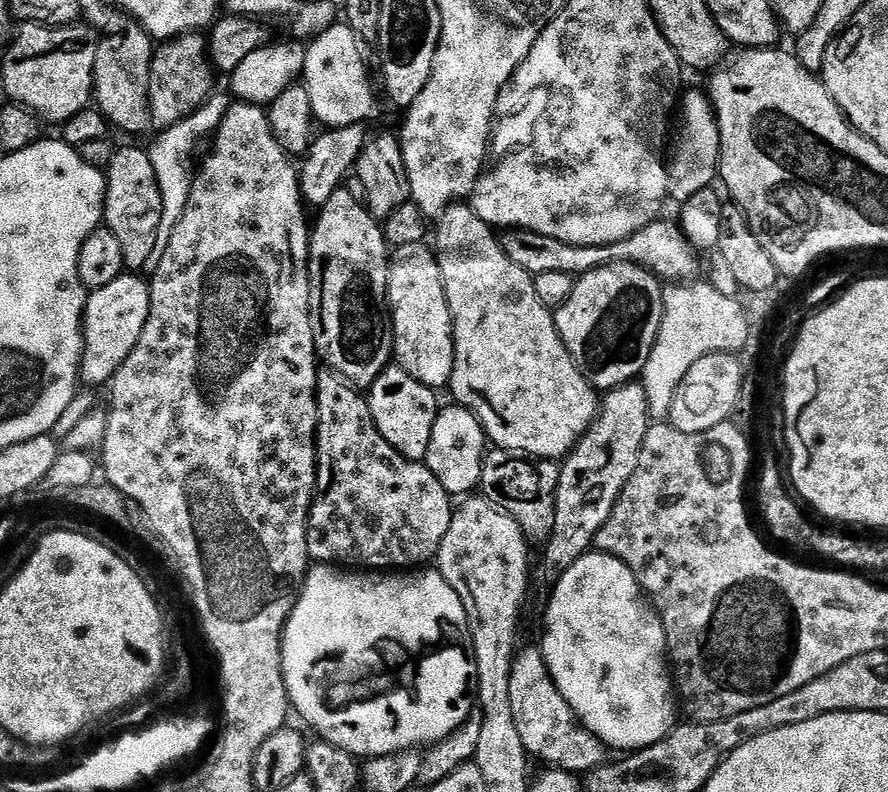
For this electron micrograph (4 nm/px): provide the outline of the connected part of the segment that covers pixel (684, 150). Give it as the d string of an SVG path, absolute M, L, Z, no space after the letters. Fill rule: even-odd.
M703 91L683 93L679 109L680 137L676 140L676 153L668 165L668 190L671 199L683 202L702 188L713 187L718 180L720 167L720 131L716 125L716 113L712 110L711 99Z

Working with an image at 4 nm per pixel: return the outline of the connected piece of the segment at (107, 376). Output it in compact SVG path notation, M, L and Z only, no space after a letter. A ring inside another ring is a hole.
M121 274L106 286L87 293L82 321L84 359L80 365L84 382L107 385L111 381L114 370L124 365L138 338L142 338L151 309L152 290L149 281L140 274Z

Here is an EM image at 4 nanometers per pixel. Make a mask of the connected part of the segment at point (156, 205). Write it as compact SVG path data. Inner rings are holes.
M132 146L115 149L105 169L105 193L102 216L122 247L124 265L130 270L140 270L149 259L153 259L158 248L156 232L163 225L161 191L157 176L145 149ZM153 254L153 256L152 256ZM152 256L152 257L151 257Z

